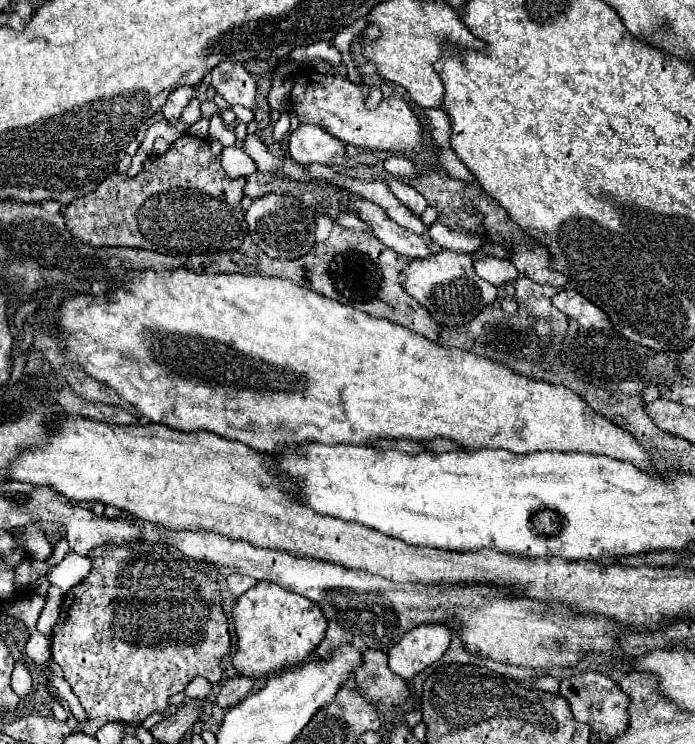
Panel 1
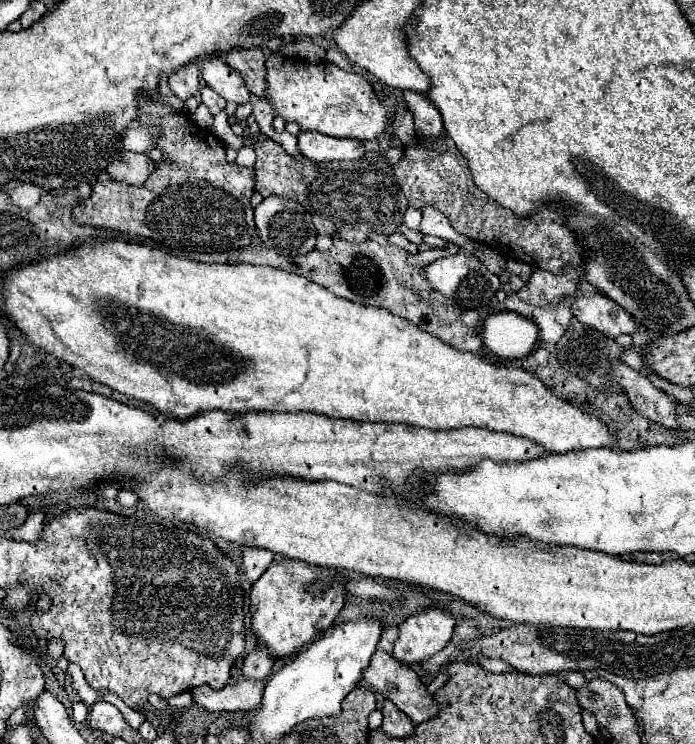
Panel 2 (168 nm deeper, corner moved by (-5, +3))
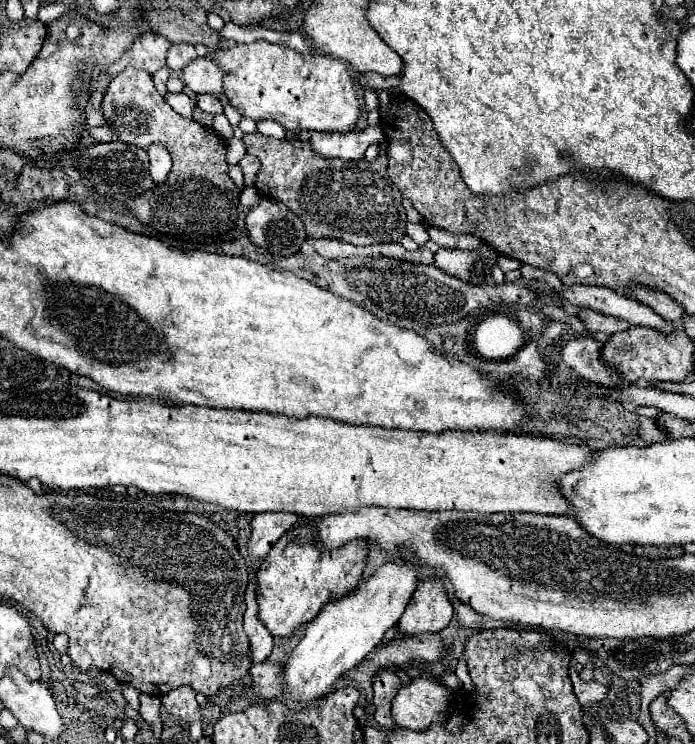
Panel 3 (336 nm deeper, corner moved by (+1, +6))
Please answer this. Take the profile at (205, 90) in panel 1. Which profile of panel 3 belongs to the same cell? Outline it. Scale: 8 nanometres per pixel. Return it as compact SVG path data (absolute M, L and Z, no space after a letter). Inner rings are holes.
M198 94L196 106L200 106L208 114L222 114L222 110L224 110L222 102L216 96L212 96L212 94Z

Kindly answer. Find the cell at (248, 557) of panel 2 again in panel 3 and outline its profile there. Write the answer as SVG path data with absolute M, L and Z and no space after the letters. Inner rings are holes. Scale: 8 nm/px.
M262 512L252 520L252 536L248 542L250 554L254 558L264 558L274 542L288 532L294 524L298 524L298 514L294 512Z

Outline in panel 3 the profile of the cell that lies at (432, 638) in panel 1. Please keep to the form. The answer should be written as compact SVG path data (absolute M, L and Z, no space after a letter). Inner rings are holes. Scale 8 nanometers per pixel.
M440 578L420 582L412 594L402 618L398 620L400 634L440 632L452 618L452 604Z

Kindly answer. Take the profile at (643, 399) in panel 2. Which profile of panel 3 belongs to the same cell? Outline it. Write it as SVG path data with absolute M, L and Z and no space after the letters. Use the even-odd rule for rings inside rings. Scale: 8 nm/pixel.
M578 336L574 340L570 340L564 348L562 348L562 360L582 378L594 382L594 384L602 384L606 388L614 388L620 382L618 372L612 372L602 360L600 360L600 348L602 344L596 342L590 336Z

